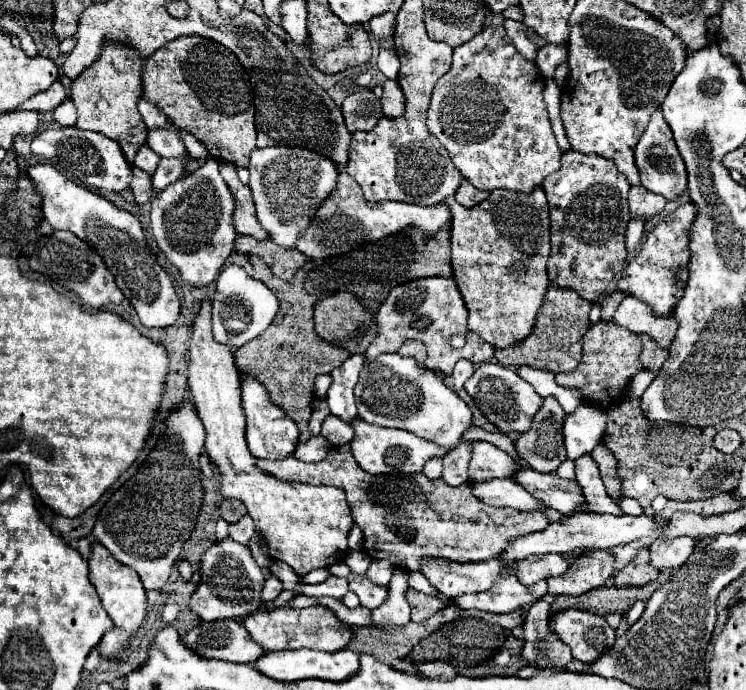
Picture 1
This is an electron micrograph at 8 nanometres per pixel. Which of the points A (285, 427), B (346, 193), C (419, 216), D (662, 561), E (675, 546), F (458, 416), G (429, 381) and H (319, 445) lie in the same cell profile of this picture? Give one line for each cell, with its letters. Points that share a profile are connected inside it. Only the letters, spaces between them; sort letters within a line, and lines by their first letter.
A
B C
D E
F G
H

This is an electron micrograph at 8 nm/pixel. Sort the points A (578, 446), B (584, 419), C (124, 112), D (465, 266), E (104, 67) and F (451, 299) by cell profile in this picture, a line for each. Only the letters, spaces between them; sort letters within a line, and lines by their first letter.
A B
C E
D
F

